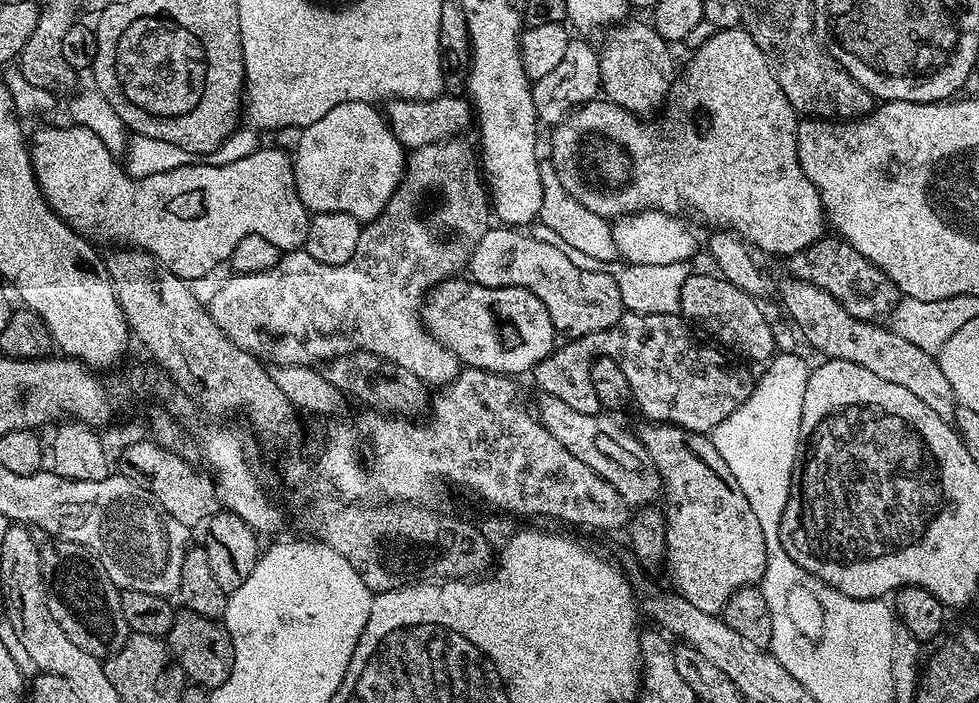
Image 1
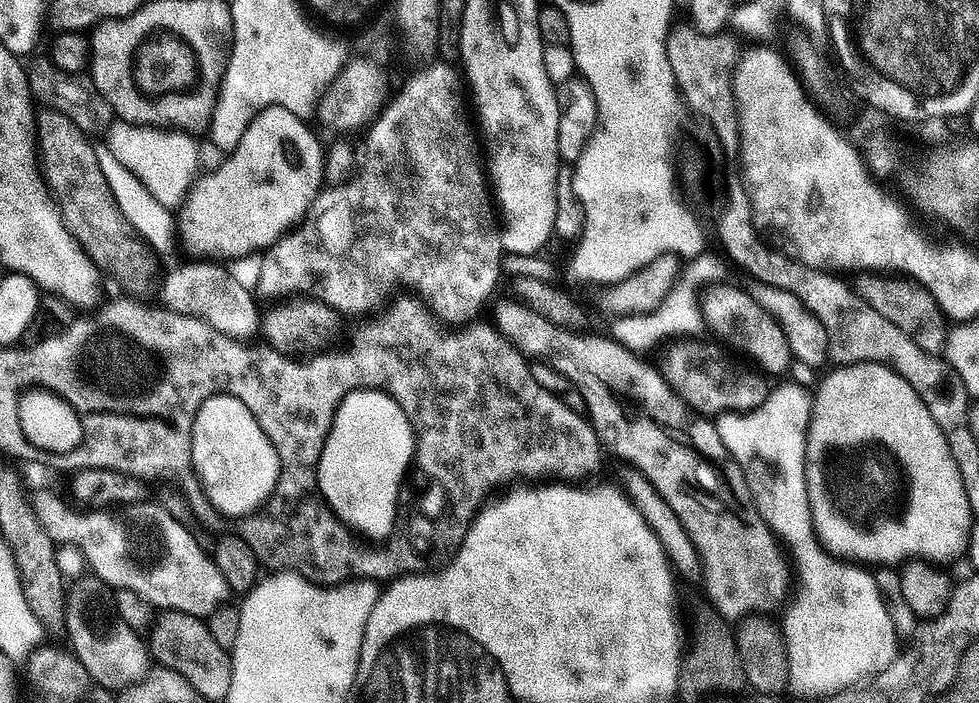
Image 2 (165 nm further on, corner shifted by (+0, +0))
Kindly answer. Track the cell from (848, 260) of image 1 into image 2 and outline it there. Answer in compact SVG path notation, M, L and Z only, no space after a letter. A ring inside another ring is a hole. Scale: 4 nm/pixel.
M883 270L862 272L855 279L854 287L862 302L874 306L874 310L878 310L878 314L882 314L886 322L894 322L894 326L898 326L902 334L910 334L910 338L914 338L914 342L918 342L922 350L943 353L944 342L948 339L950 328L949 325L944 325L946 323L944 311L921 284L903 275L889 274Z

